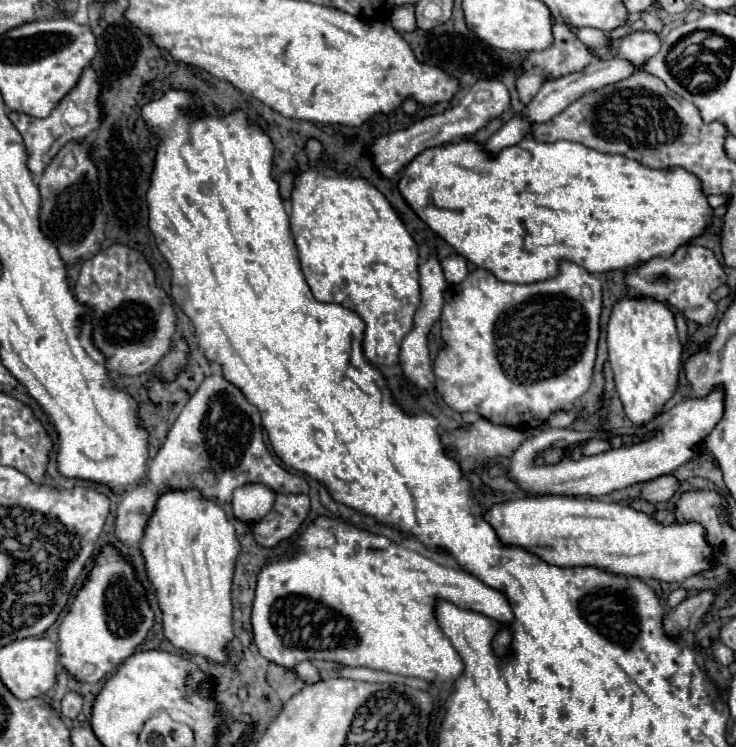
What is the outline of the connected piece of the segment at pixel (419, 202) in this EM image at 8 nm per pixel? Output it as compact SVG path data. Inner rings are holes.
M526 138L526 150L522 146L510 146L504 148L500 154L490 156L486 154L476 142L470 140L460 140L456 144L446 144L440 148L428 148L422 154L418 154L404 170L404 176L398 182L398 190L404 196L404 200L414 208L414 212L438 234L442 236L458 254L466 256L470 262L474 262L476 266L486 268L488 272L492 272L498 280L504 282L516 282L516 284L530 284L530 282L538 282L538 280L546 280L546 278L554 278L558 274L558 264L560 260L570 260L582 268L586 268L592 274L598 272L608 272L608 270L622 270L628 266L636 266L642 262L648 262L650 258L656 256L672 256L682 244L688 244L692 238L700 236L706 232L706 228L712 222L712 214L714 210L710 208L706 194L702 192L702 184L700 180L692 174L686 172L684 168L670 168L670 170L656 170L656 168L648 168L632 158L626 156L614 156L614 154L602 154L598 150L586 148L578 142L568 142L568 140L558 140L558 142L536 142L532 138Z

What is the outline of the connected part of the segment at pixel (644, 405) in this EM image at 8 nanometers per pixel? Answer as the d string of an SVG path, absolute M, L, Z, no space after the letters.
M652 298L620 300L612 310L606 333L608 360L624 412L632 424L646 424L662 412L680 382L682 346L676 334L674 314L666 304Z

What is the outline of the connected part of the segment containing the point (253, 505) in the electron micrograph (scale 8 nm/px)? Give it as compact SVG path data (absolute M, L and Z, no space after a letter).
M246 484L234 490L232 512L240 522L252 526L262 520L266 512L270 512L270 508L274 506L274 496L276 492L270 492L270 488L266 488L264 484Z

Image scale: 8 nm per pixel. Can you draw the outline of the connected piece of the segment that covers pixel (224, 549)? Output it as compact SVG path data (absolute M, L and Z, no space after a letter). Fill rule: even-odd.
M196 488L162 492L148 518L140 552L162 610L164 636L178 650L226 664L230 658L226 646L234 638L230 588L240 542L222 506L204 498Z

